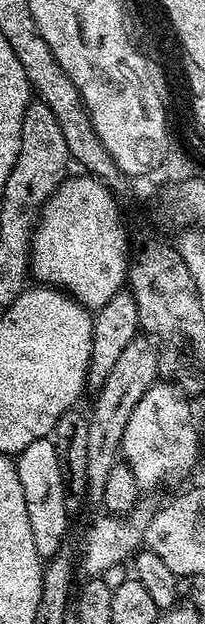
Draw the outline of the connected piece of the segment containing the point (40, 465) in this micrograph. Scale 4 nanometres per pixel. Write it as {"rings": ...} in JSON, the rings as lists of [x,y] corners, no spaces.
{"rings":[[[50,437],[29,444],[17,456],[17,476],[21,476],[21,492],[25,492],[25,508],[29,512],[29,528],[33,528],[33,544],[39,557],[50,560],[68,541],[67,489],[61,480],[61,464],[57,461],[57,448]]]}

